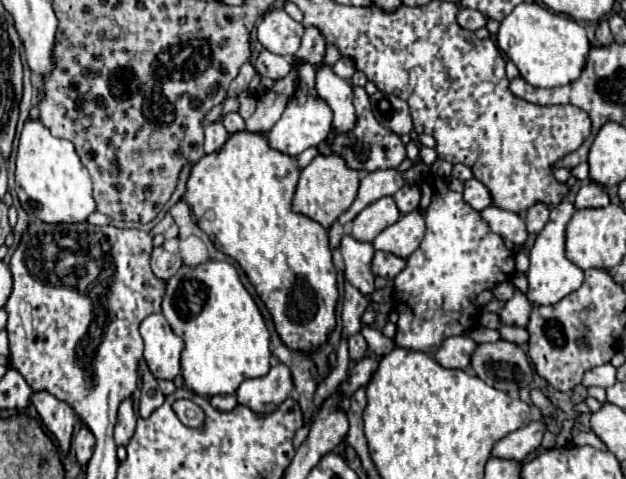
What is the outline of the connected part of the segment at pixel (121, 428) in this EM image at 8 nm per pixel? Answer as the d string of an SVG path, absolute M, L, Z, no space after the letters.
M128 397L118 407L118 423L114 427L116 445L126 445L130 441L130 437L134 435L134 429L136 429L136 421L138 421L138 417L134 413L132 397Z

